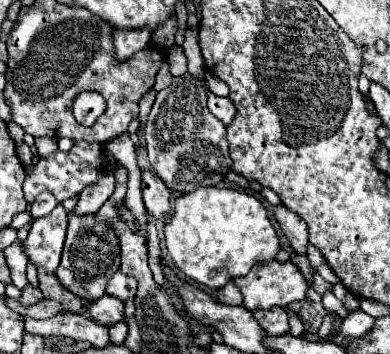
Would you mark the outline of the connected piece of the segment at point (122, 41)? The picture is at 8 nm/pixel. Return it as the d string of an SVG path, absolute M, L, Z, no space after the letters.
M119 29L113 33L113 45L117 51L117 61L131 59L137 51L145 49L151 41L151 33L143 29L143 33L119 33Z

